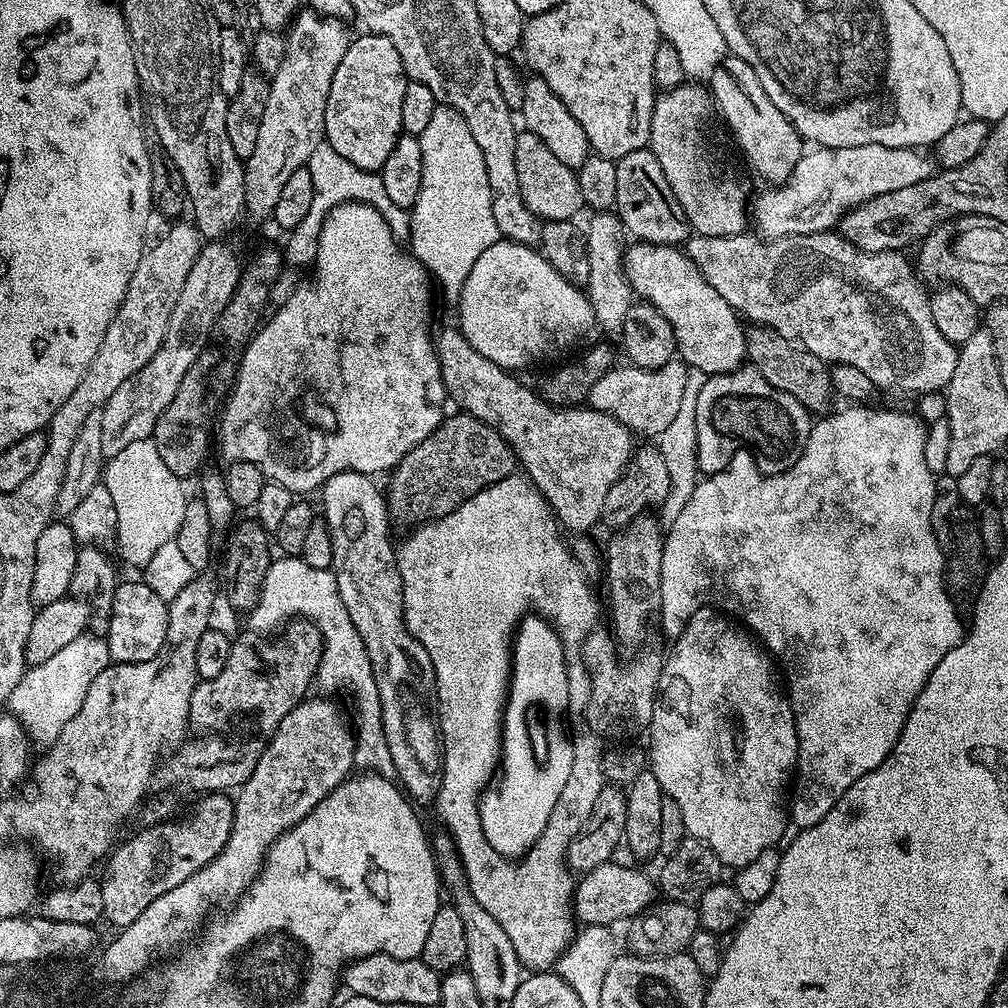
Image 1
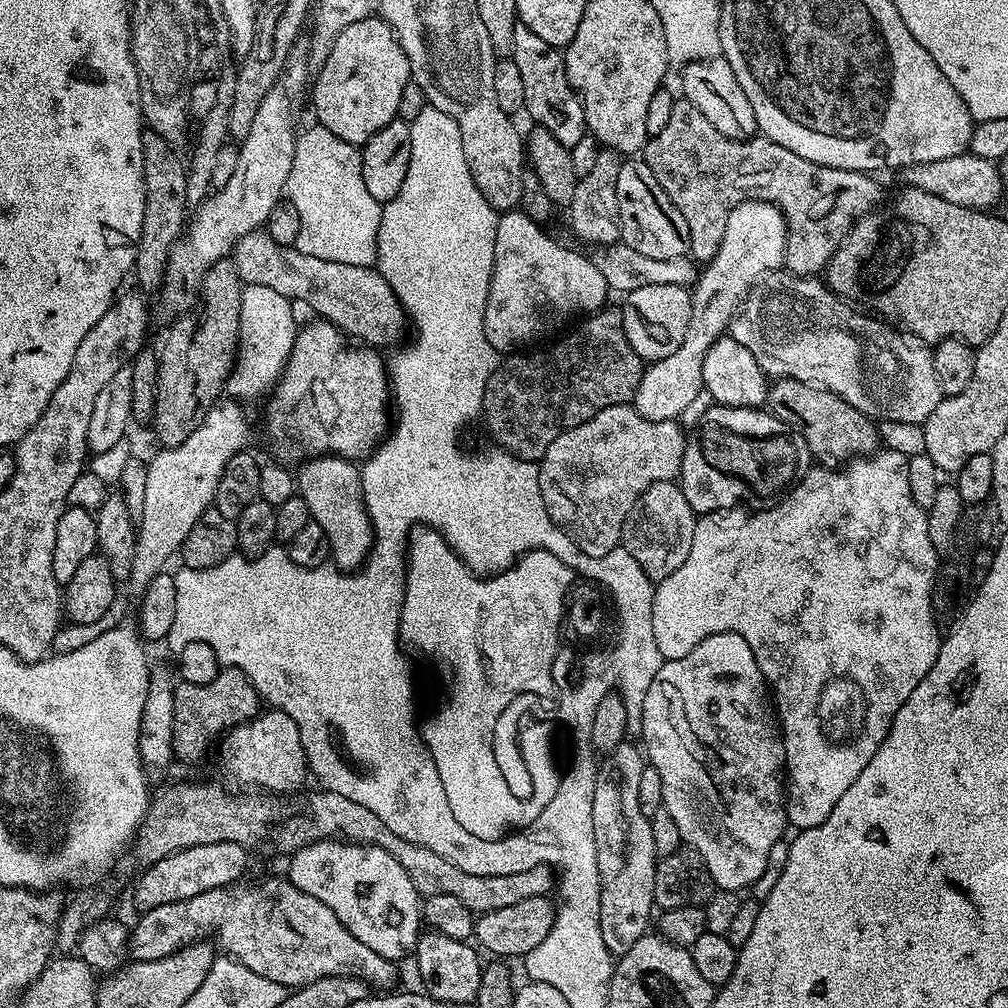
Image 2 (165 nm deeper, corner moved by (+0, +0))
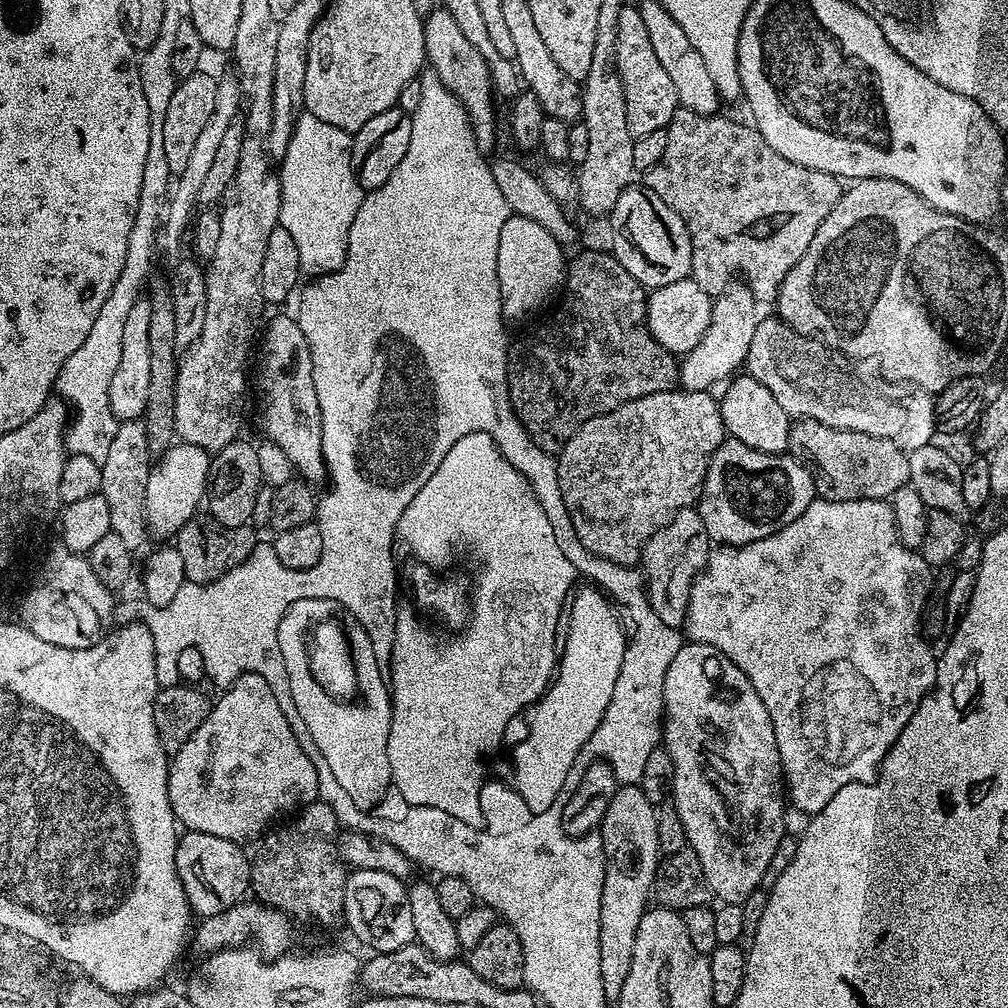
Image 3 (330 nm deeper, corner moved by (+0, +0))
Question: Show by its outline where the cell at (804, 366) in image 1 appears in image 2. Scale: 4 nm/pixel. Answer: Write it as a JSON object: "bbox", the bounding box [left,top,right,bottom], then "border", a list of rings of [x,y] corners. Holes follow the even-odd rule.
{"bbox":[766,377,881,469],"border":[[[790,377],[773,379],[766,404],[778,419],[806,438],[808,449],[823,467],[837,469],[853,458],[870,456],[881,447],[880,429],[872,417],[817,384],[796,381]]]}

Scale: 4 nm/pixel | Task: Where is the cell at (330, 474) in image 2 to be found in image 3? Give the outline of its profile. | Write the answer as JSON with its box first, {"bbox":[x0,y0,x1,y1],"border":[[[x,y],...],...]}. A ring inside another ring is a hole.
{"bbox":[254,316,328,486],"border":[[[276,316],[265,325],[258,342],[254,384],[260,390],[260,424],[269,441],[290,458],[299,479],[313,486],[325,483],[328,468],[322,454],[322,428],[314,388],[313,362],[301,326],[291,316]]]}

